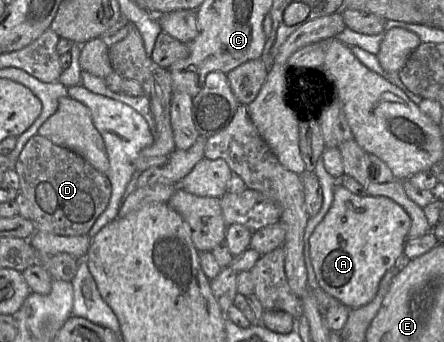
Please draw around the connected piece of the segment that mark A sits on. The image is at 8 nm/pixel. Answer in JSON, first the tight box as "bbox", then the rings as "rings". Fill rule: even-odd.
{"bbox":[309,184,410,309],"rings":[[[337,184],[329,211],[309,239],[311,262],[319,285],[350,309],[368,304],[377,295],[380,282],[387,271],[396,263],[404,263],[403,249],[410,227],[410,216],[392,199],[385,196],[358,196]]]}

